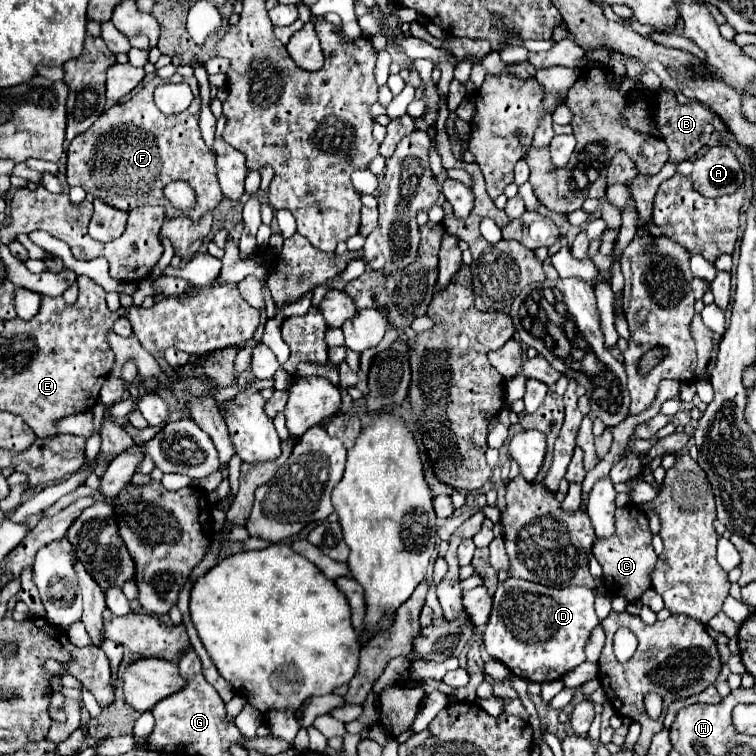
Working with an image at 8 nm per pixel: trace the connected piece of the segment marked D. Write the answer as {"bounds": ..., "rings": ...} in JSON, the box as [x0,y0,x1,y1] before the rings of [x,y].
{"bounds":[483,576,599,682],"rings":[[[509,576],[505,582],[499,582],[497,586],[497,592],[493,596],[493,610],[491,610],[491,616],[489,616],[489,622],[485,626],[485,632],[483,632],[483,644],[485,644],[485,650],[489,652],[491,658],[503,662],[515,676],[523,678],[523,680],[529,680],[529,682],[551,682],[551,680],[559,680],[563,674],[567,674],[569,670],[573,670],[575,666],[579,666],[581,662],[585,662],[585,644],[589,642],[589,636],[591,636],[591,630],[595,630],[599,626],[599,618],[593,610],[593,590],[585,588],[585,586],[573,586],[573,588],[547,588],[547,586],[541,586],[541,584],[535,584],[535,582],[529,582],[529,580],[521,580],[521,578],[513,578]]]}

